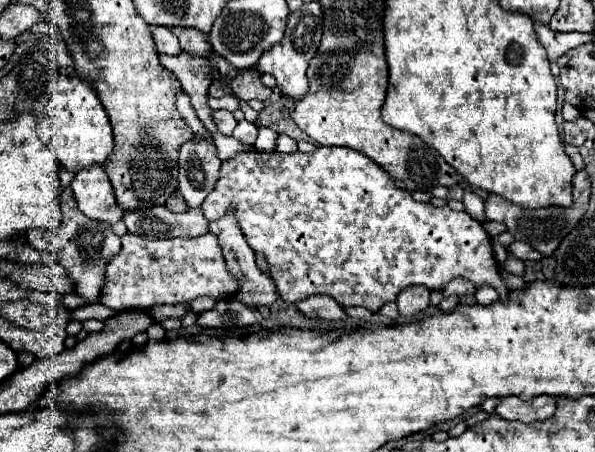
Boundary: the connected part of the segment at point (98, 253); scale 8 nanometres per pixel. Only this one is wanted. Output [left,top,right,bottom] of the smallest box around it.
[26,187,120,303]

